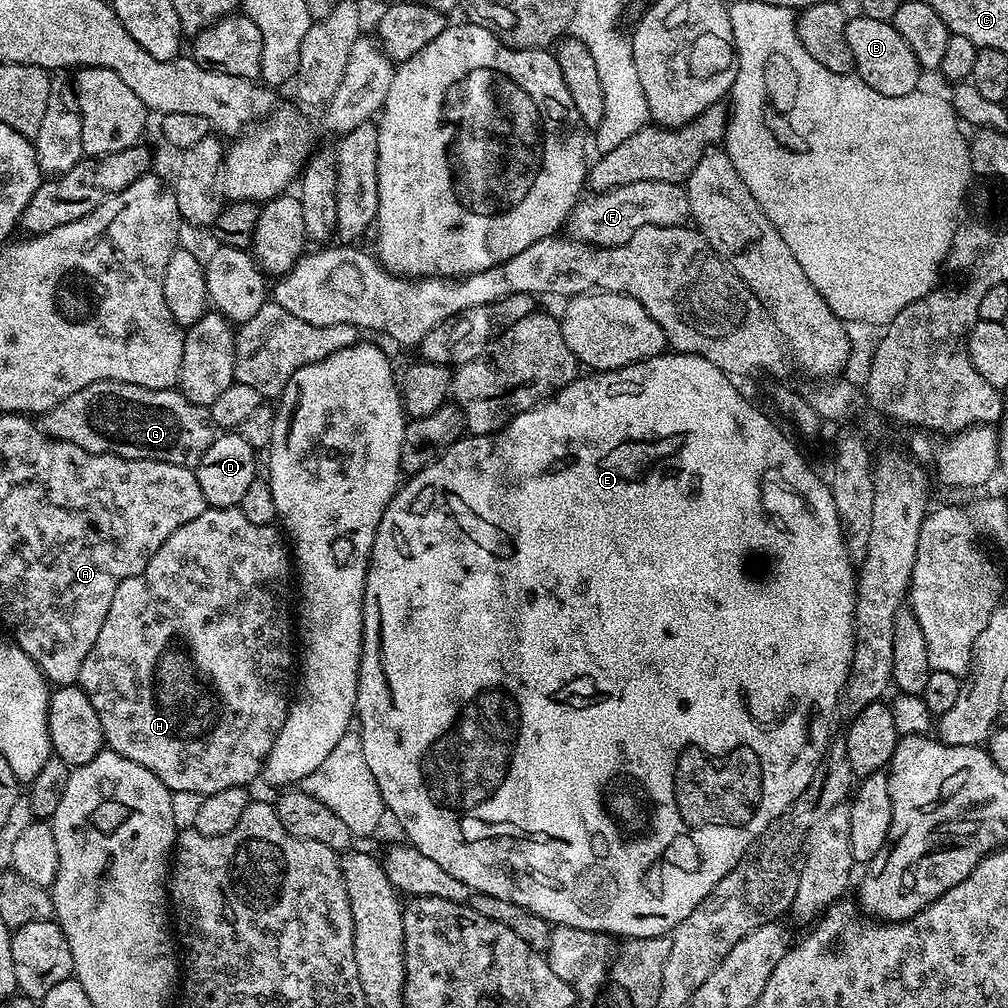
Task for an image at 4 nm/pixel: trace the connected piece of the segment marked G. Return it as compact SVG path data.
M96 380L90 386L78 390L78 394L62 398L58 406L54 406L39 417L38 423L41 430L53 440L65 440L74 446L82 446L82 450L87 452L121 456L127 460L153 460L190 469L195 469L202 454L206 454L206 450L218 435L209 409L199 404L192 404L184 393L175 387L147 388L117 380Z

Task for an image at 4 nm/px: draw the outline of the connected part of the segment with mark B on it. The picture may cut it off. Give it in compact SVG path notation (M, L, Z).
M863 14L854 15L846 26L846 42L850 42L850 54L854 56L854 72L870 90L883 96L905 96L921 87L922 69L914 50L894 30L891 22L870 18Z

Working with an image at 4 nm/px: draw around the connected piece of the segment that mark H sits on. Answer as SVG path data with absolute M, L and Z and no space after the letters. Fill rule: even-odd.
M205 507L198 518L178 526L178 530L174 530L174 534L170 534L170 538L158 546L154 558L146 562L146 570L126 578L118 590L114 590L110 610L106 610L106 622L102 622L102 631L98 633L90 654L86 654L86 662L82 662L78 687L84 691L86 698L90 698L90 706L94 706L98 722L102 722L105 745L111 751L122 754L122 758L130 758L130 762L146 766L146 770L159 778L171 793L190 790L206 797L218 794L218 790L248 788L251 780L259 781L266 758L278 738L278 730L282 730L282 722L286 722L290 703L288 671L294 668L294 612L288 609L288 583L291 580L293 583L294 564L281 529L272 524L250 522L250 518L246 518L239 507Z

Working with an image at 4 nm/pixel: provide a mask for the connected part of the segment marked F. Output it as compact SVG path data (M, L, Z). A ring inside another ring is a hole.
M630 182L630 186L618 186L609 192L598 192L581 199L580 203L572 210L570 217L571 235L584 244L594 244L597 248L613 248L625 244L631 236L642 226L670 226L679 228L689 219L690 202L688 189L684 184L671 184L670 182Z

